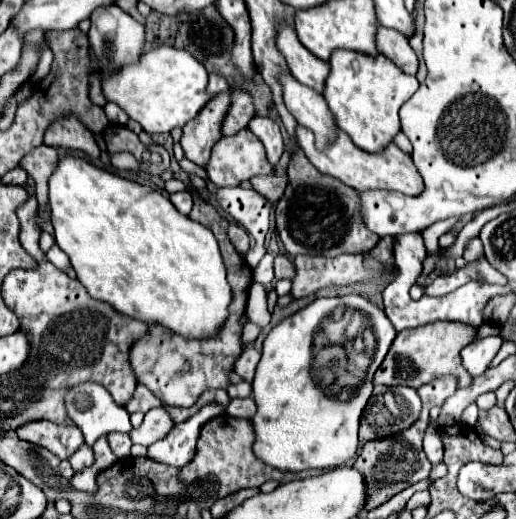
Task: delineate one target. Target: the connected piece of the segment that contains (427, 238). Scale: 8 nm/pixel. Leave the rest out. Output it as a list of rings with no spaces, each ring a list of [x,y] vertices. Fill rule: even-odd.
[[[450,217],[450,219],[444,219],[444,221],[436,221],[434,225],[430,225],[422,237],[424,237],[424,243],[426,243],[426,249],[428,253],[438,253],[440,251],[440,245],[438,245],[438,237],[446,231],[450,231],[456,223],[460,221],[460,217]]]

